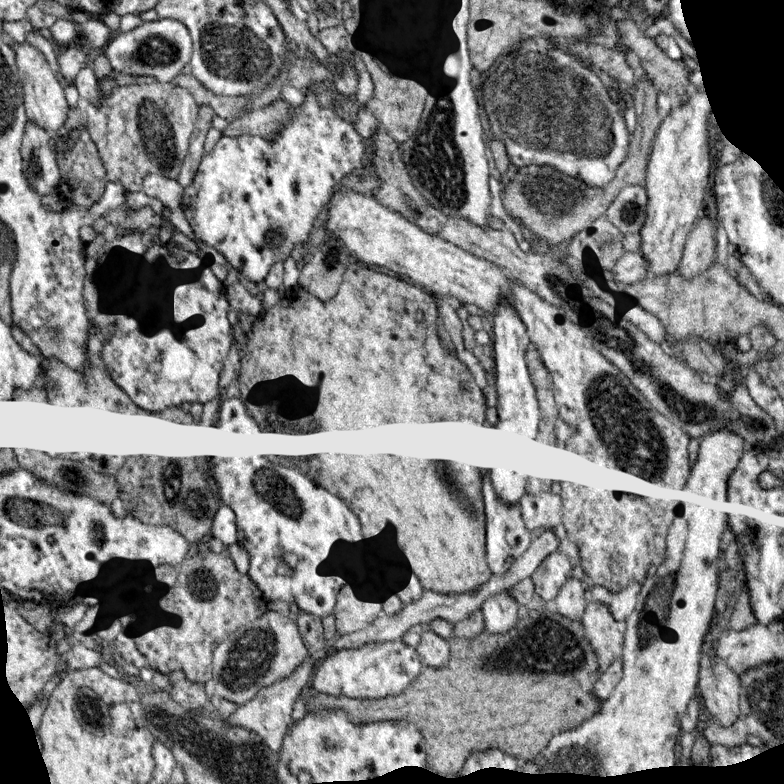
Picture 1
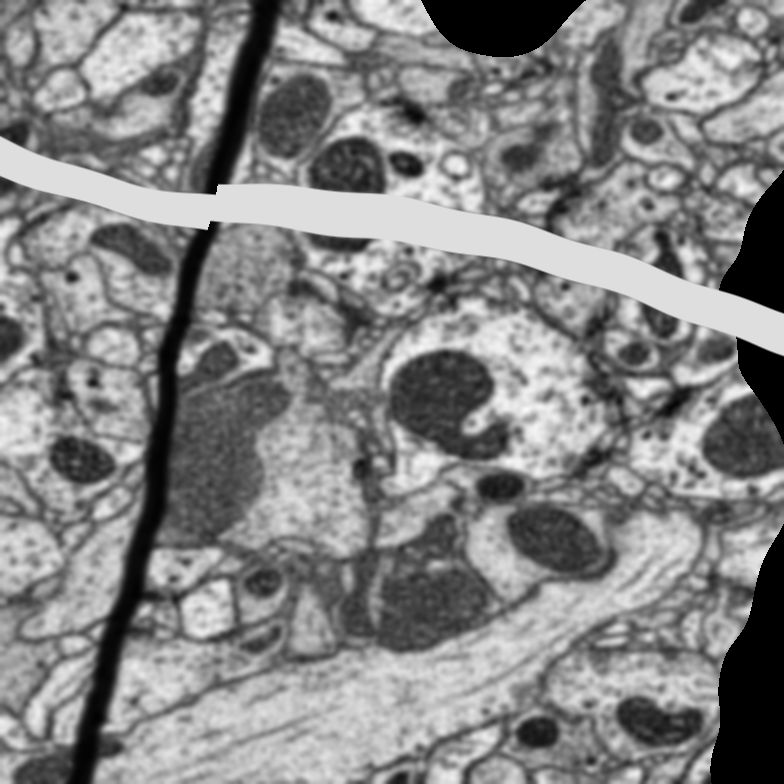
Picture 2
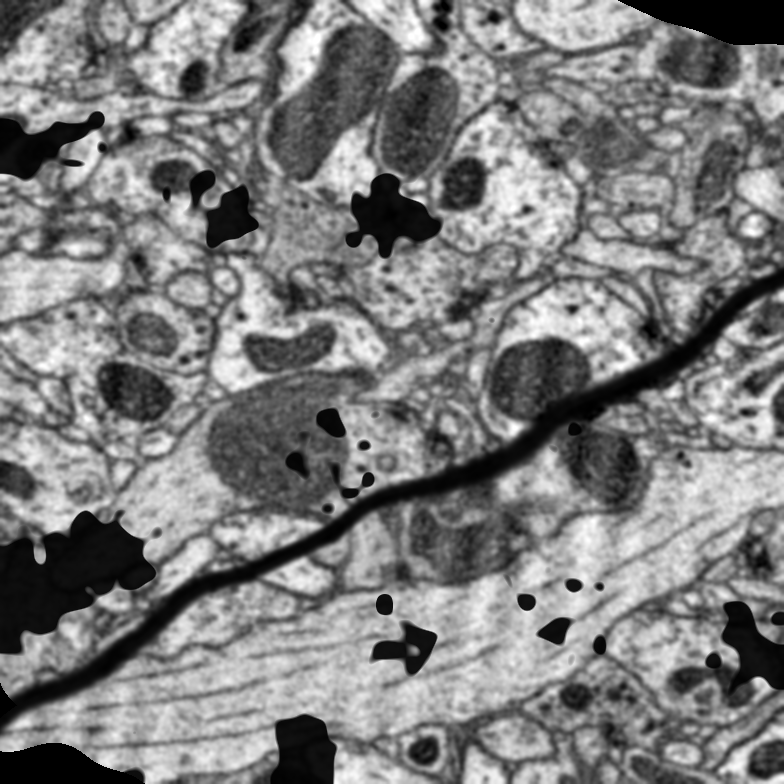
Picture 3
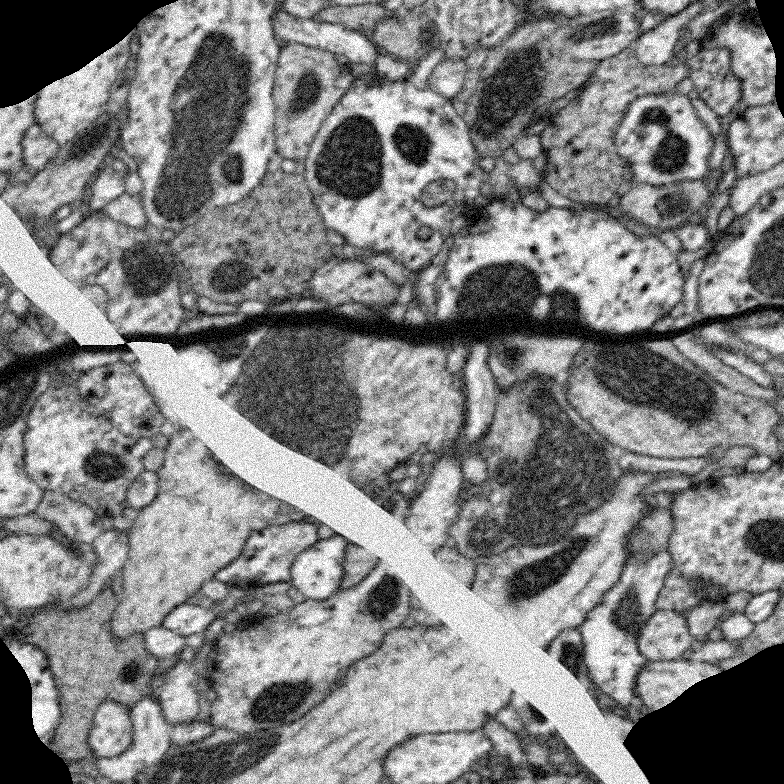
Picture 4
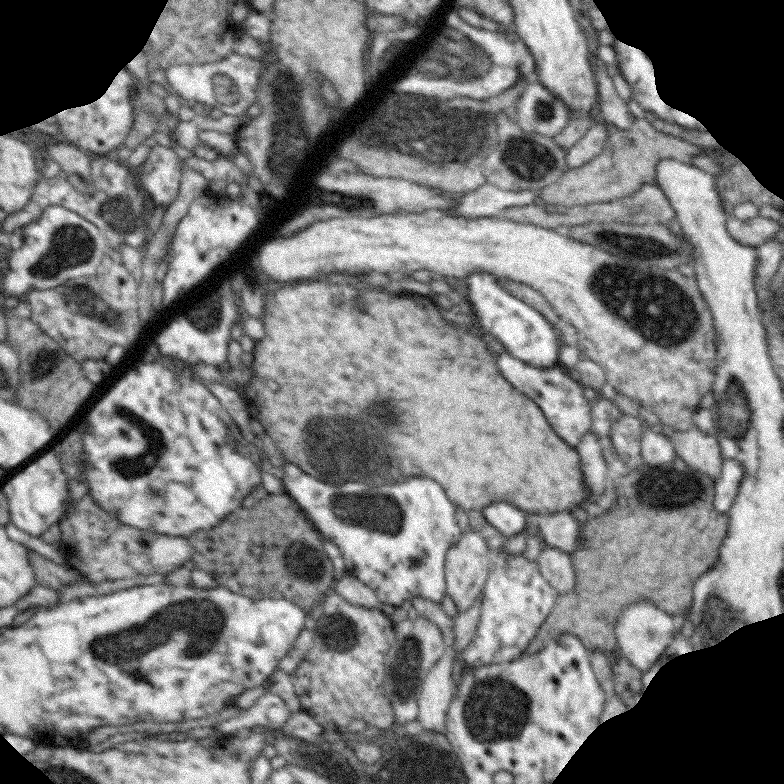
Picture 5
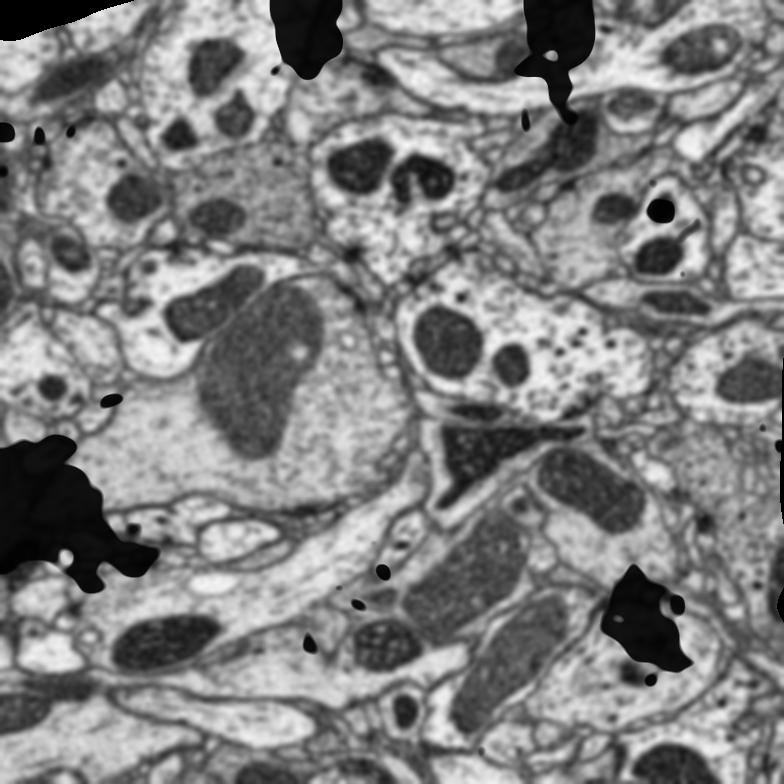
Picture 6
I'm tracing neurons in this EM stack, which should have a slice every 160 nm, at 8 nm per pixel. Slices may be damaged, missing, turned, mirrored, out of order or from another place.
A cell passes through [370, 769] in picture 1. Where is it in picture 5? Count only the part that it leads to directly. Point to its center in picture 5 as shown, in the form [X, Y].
[538, 719]

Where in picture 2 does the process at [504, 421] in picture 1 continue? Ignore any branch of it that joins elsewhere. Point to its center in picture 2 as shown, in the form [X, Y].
[208, 611]

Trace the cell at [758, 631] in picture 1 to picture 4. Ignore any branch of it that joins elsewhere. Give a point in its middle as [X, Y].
[152, 734]

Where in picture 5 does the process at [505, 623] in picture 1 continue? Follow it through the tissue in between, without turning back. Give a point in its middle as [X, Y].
[595, 466]

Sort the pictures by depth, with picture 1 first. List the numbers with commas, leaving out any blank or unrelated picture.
1, 5, 6, 4, 2, 3

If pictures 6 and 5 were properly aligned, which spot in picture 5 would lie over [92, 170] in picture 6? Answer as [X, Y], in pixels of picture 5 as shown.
[340, 680]

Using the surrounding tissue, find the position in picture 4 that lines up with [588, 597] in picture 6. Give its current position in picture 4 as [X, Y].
[693, 486]

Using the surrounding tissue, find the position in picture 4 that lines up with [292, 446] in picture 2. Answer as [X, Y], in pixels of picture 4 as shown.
[376, 357]

